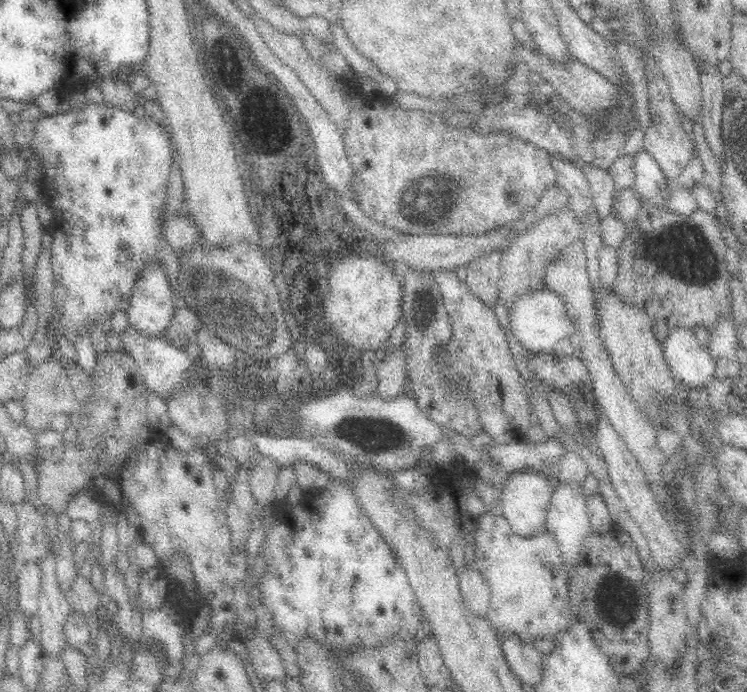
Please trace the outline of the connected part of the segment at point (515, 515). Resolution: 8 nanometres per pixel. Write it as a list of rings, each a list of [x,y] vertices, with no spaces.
[[[516,472],[506,480],[498,483],[502,492],[502,516],[508,521],[508,525],[518,536],[534,536],[538,530],[544,530],[544,518],[546,518],[546,508],[550,505],[554,492],[552,482],[536,472]]]

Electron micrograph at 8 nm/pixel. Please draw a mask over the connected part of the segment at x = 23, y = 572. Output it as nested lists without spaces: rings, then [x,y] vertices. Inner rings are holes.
[[[34,562],[22,565],[17,572],[17,602],[18,608],[26,615],[37,612],[39,591],[41,586],[40,569]]]

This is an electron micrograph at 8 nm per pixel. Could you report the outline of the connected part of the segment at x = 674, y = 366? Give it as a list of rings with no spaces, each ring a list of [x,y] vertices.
[[[682,326],[674,328],[660,346],[670,373],[682,387],[690,388],[692,392],[712,380],[712,357],[691,330]]]

